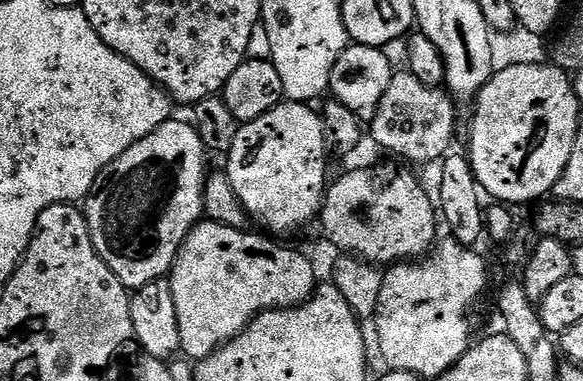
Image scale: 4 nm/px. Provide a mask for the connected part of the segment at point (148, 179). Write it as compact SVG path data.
M170 117L155 133L135 141L95 181L83 203L85 220L91 233L91 241L103 257L107 269L119 277L126 289L136 289L156 279L164 279L173 270L173 263L181 251L183 241L191 229L202 222L205 213L205 181L211 170L210 152L205 150L199 133L192 122L185 123L178 117Z

